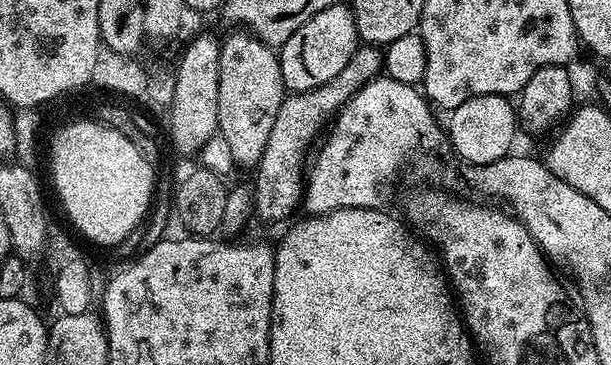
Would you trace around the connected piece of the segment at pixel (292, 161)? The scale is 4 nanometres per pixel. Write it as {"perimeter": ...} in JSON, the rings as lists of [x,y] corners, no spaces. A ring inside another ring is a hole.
{"perimeter":[[[364,44],[341,67],[341,75],[329,79],[321,87],[313,87],[304,93],[288,92],[283,98],[277,119],[265,144],[264,155],[253,169],[253,182],[256,185],[254,216],[263,221],[283,221],[296,208],[300,208],[305,184],[305,158],[308,156],[307,144],[338,113],[339,109],[365,83],[383,73],[383,49]],[[307,153],[307,154],[306,154]],[[303,156],[304,161],[303,161]]]}

